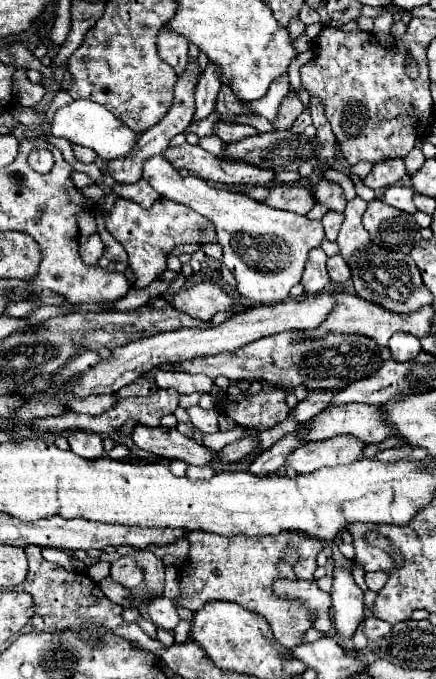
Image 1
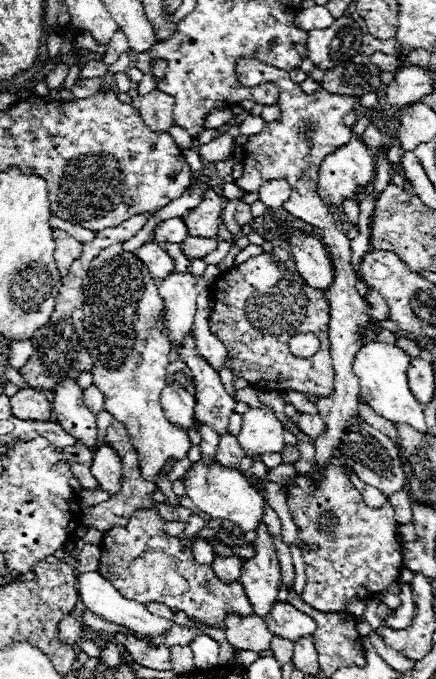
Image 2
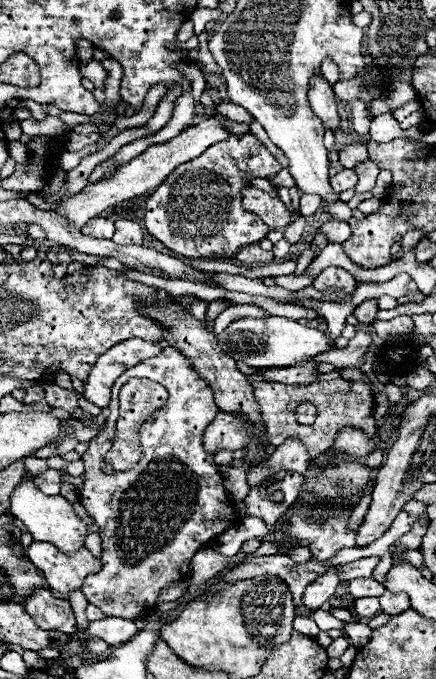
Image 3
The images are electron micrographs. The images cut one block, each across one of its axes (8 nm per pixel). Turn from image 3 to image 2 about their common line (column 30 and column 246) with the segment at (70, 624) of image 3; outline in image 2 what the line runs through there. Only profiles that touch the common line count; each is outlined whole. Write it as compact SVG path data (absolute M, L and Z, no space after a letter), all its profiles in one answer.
M154 508L142 510L142 512L134 512L134 516L130 518L128 526L112 528L110 532L104 534L104 540L100 544L102 556L100 556L98 572L102 576L106 576L106 580L110 580L118 588L118 592L122 592L122 596L126 596L130 600L138 600L142 604L160 602L160 604L168 606L172 612L184 612L190 620L202 622L206 626L214 626L214 628L222 628L224 630L226 614L230 614L230 612L234 612L236 616L254 614L254 608L252 608L250 600L246 598L244 586L240 582L224 584L222 580L216 578L212 568L196 564L190 546L192 546L190 542L174 538L174 536L168 536L164 532L164 520L158 516L158 512Z

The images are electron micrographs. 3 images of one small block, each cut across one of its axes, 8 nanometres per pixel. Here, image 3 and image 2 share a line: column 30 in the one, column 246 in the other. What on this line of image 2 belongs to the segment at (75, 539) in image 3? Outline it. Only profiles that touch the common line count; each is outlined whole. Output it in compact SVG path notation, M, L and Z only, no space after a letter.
M202 460L198 464L192 464L192 468L186 472L186 494L188 498L210 518L228 520L242 528L242 534L256 530L262 524L264 518L264 498L248 484L246 476L238 474L236 470L224 468L220 464L208 468Z

